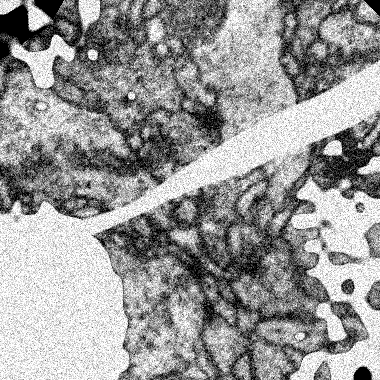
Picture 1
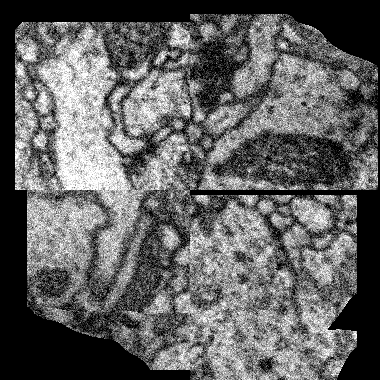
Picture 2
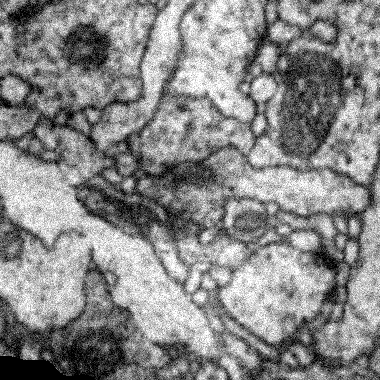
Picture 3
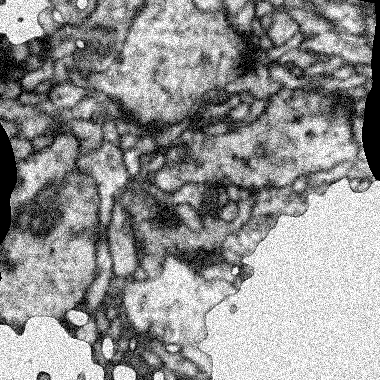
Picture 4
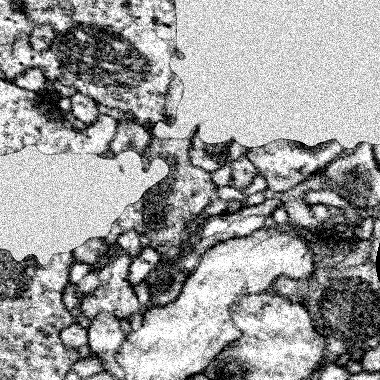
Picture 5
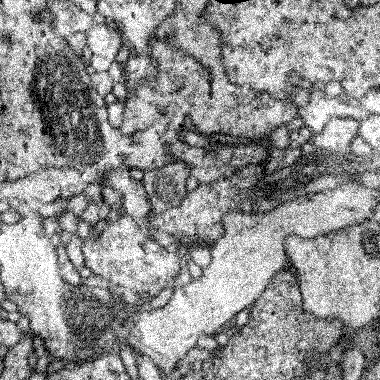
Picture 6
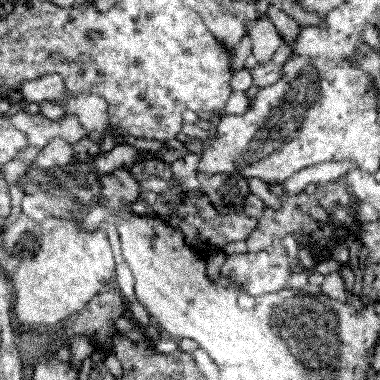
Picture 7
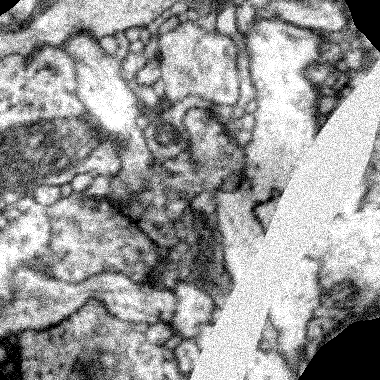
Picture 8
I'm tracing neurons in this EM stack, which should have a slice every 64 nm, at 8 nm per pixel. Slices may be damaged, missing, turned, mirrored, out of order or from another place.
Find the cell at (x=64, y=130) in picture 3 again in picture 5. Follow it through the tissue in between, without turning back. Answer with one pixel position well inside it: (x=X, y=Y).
(x=116, y=296)

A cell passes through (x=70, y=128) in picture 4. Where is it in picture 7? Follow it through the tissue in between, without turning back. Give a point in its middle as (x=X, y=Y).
(x=82, y=149)

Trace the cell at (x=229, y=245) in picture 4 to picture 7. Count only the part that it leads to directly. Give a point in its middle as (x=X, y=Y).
(x=317, y=221)

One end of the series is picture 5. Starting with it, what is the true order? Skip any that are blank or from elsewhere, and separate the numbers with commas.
5, 3, 8, 6, 2, 7, 1, 4

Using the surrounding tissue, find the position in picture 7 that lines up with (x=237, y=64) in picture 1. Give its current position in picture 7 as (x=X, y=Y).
(x=228, y=307)

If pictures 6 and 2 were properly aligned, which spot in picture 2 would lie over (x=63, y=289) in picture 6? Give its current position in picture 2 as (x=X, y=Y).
(x=168, y=27)

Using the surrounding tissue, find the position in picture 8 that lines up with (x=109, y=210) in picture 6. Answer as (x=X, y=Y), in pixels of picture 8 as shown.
(x=154, y=82)

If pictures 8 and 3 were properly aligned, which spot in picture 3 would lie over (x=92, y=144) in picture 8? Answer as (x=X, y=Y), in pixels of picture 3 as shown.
(x=282, y=154)

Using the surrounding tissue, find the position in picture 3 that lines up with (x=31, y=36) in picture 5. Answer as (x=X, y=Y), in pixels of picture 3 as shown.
(x=318, y=22)

